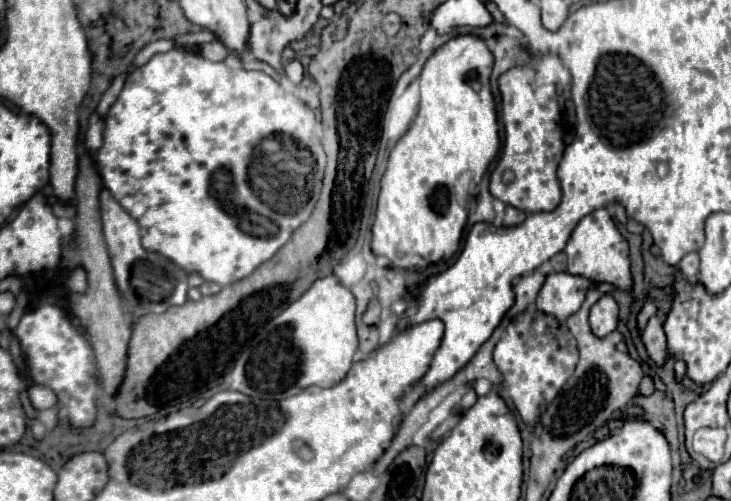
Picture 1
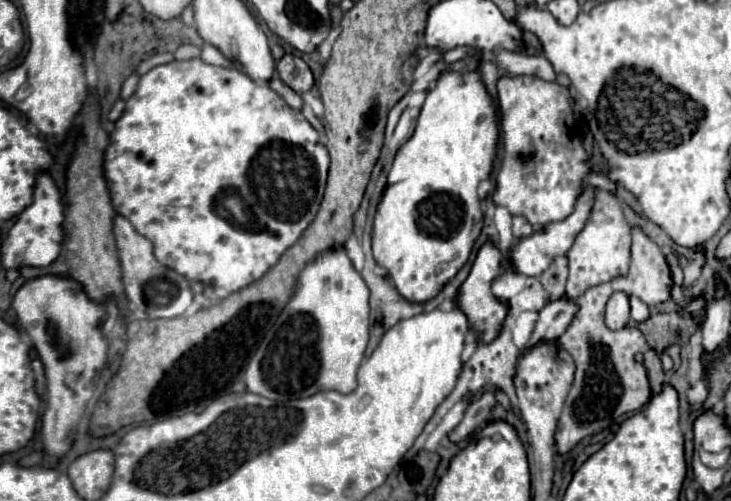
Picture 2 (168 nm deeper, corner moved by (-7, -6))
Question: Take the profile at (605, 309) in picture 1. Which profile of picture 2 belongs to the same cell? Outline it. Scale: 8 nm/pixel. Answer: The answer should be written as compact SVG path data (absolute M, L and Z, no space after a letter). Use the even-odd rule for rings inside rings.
M614 292L606 304L606 326L620 330L630 320L630 296L626 292Z

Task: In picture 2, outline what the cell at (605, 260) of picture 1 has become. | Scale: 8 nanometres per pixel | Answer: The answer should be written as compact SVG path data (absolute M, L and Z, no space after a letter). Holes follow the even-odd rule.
M594 190L594 202L592 202L592 212L586 222L586 226L578 232L574 238L572 248L568 250L568 284L566 284L566 294L570 298L578 298L584 294L588 288L608 282L620 274L626 274L628 262L630 262L630 244L632 244L632 234L630 226L624 218L622 204L618 196L614 196L608 190Z

